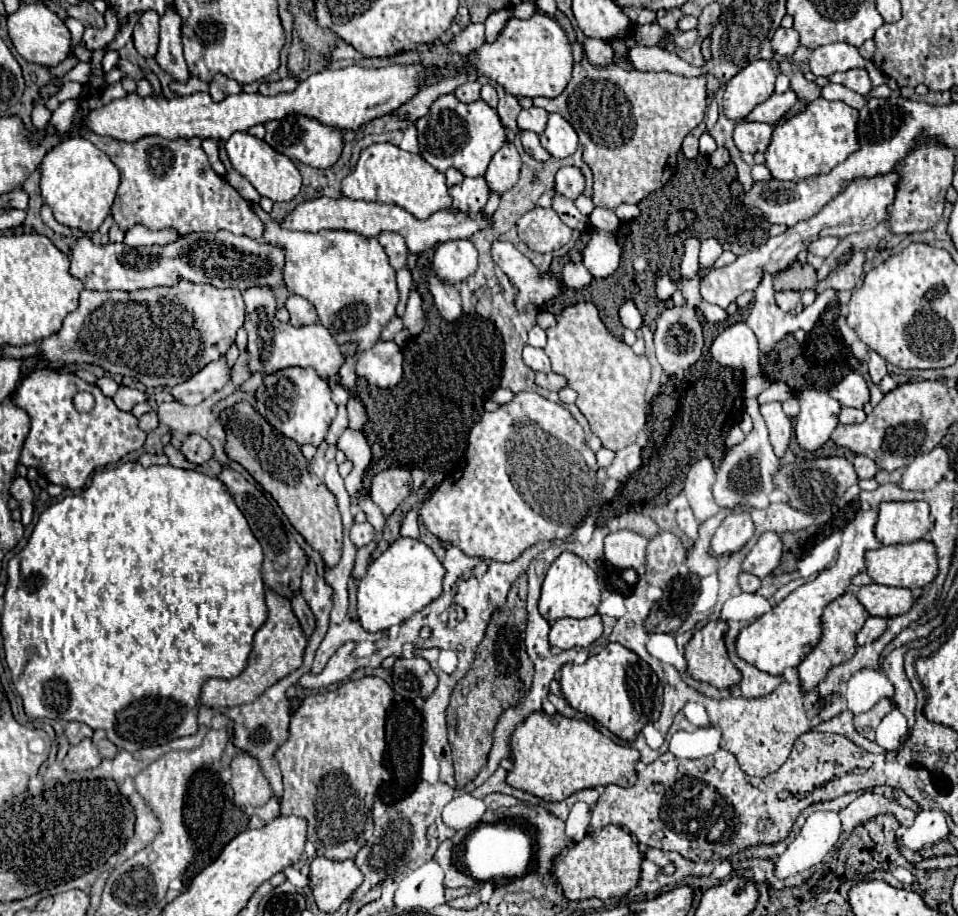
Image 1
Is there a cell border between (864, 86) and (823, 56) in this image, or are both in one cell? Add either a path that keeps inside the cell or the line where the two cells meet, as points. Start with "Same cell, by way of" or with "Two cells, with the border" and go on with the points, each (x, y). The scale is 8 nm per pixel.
Two cells, with the border (827, 77), (832, 76), (837, 72), (846, 72), (847, 70), (852, 70), (853, 68), (866, 68), (868, 70), (871, 82), (873, 83), (874, 87)

